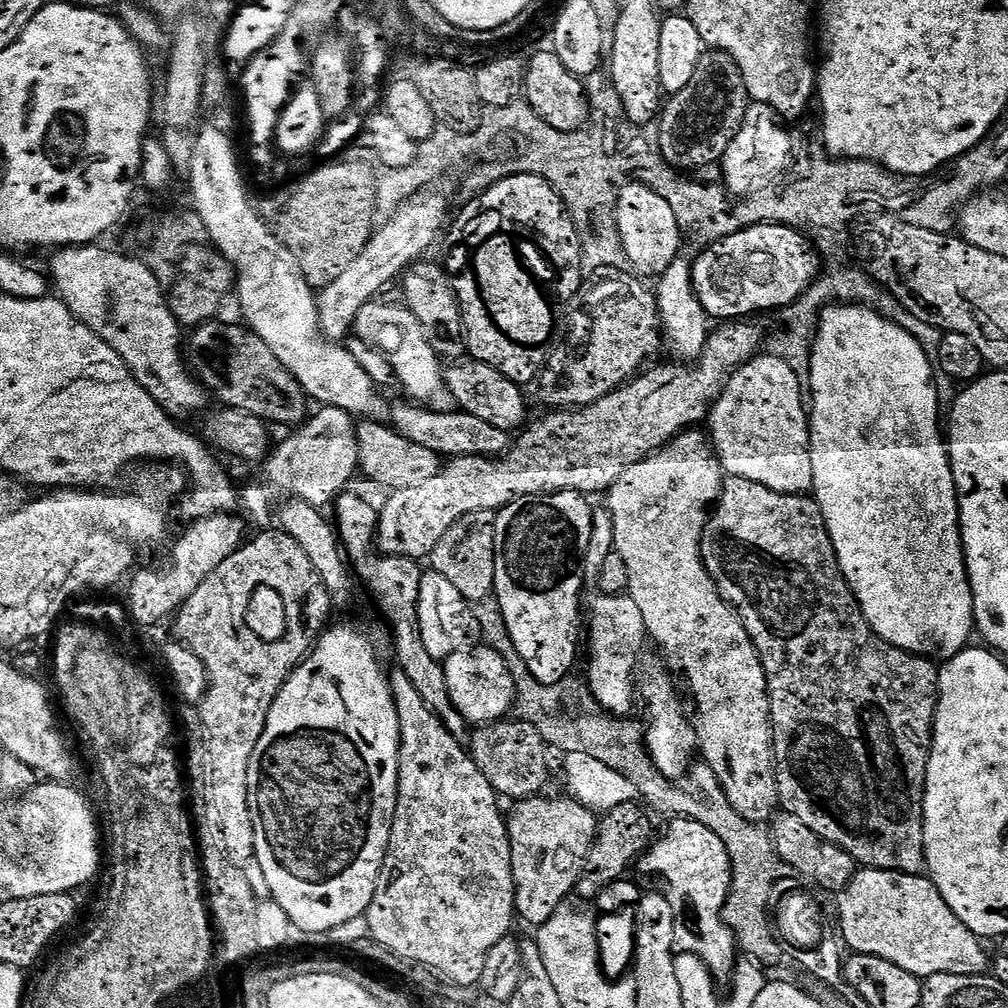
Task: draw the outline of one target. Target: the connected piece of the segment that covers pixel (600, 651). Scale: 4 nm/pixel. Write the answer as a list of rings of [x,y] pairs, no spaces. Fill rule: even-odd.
[[[597,595],[590,612],[590,630],[586,632],[586,648],[588,644],[588,684],[590,692],[597,704],[604,712],[617,717],[629,717],[634,706],[634,672],[638,664],[638,658],[642,652],[647,632],[642,613],[632,596],[622,595]]]

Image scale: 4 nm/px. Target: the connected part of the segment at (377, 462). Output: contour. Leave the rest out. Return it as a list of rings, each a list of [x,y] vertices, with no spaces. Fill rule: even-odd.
[[[361,419],[356,426],[356,437],[360,455],[359,471],[365,472],[374,483],[381,484],[387,490],[420,486],[441,472],[442,457],[438,453],[408,441],[379,419]]]

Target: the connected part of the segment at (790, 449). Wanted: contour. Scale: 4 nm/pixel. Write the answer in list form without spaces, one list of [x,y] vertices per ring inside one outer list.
[[[757,354],[728,377],[706,419],[716,457],[728,476],[746,478],[778,494],[802,496],[812,492],[810,416],[798,374],[780,358]]]

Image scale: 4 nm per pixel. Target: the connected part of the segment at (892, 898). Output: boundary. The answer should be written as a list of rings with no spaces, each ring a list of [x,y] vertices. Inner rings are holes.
[[[861,867],[857,871],[856,877],[849,882],[844,891],[839,893],[840,900],[840,928],[838,924],[838,932],[842,937],[843,943],[852,947],[853,953],[862,956],[877,956],[878,958],[886,958],[886,962],[894,962],[894,966],[902,966],[902,970],[906,970],[910,974],[921,978],[927,978],[934,974],[962,974],[963,976],[982,976],[989,971],[990,955],[983,948],[981,937],[975,934],[962,922],[962,918],[958,918],[958,914],[954,914],[954,910],[950,910],[950,906],[946,906],[946,898],[942,898],[942,894],[932,885],[931,879],[927,875],[911,876],[910,874],[902,874],[901,872],[887,872],[886,870],[878,870],[877,868]]]

